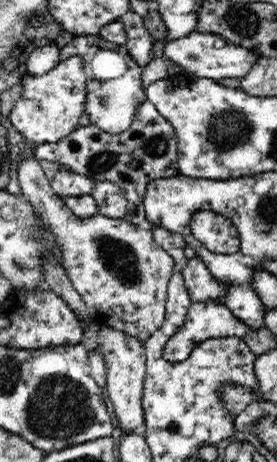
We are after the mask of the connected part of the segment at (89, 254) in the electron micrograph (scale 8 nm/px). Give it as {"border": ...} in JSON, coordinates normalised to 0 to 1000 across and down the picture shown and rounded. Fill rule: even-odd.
{"border":[[[94,331],[61,333],[72,338],[69,418],[195,513],[206,543],[220,545],[220,571],[314,658],[325,690],[516,742],[588,699],[603,613],[625,591],[628,561],[556,522],[545,498],[513,496],[451,472],[397,472],[357,461],[321,472],[278,470],[191,413],[137,348],[105,344]]]}

